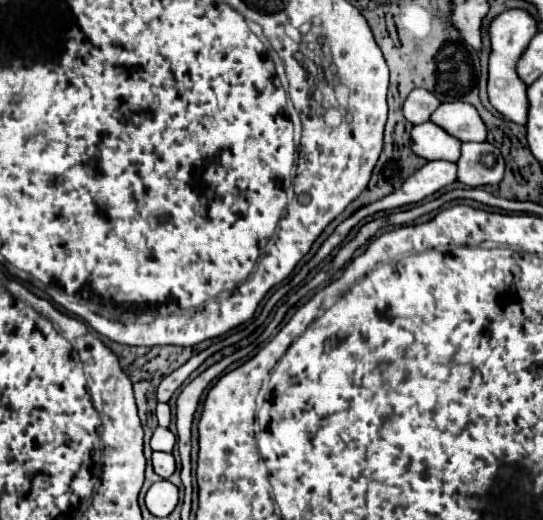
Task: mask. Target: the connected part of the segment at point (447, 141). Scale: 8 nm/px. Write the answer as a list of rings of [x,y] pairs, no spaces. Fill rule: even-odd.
[[[430,121],[424,125],[416,125],[412,129],[412,151],[424,159],[428,155],[446,155],[446,157],[430,157],[430,159],[456,161],[460,159],[460,147],[462,147],[460,139],[448,135],[442,127]]]

